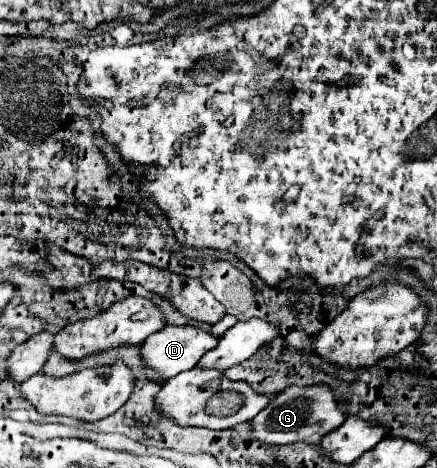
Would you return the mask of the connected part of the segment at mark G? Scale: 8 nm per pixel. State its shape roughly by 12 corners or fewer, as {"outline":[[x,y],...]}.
{"outline":[[326,385],[288,387],[252,421],[266,445],[318,443],[346,419]]}

